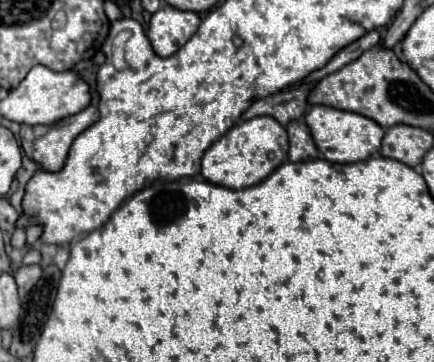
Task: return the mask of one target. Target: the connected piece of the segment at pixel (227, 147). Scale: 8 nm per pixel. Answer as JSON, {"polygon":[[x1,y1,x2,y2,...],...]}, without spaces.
{"polygon":[[256,116,242,124,232,126,222,138,218,138,202,158,202,176,232,190,248,188,268,178,288,154,288,134,272,116]]}

